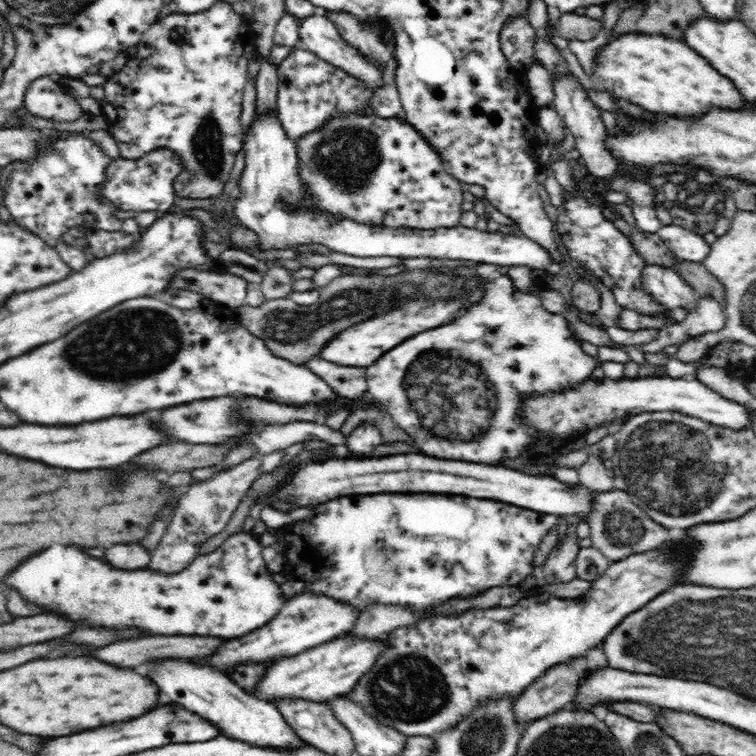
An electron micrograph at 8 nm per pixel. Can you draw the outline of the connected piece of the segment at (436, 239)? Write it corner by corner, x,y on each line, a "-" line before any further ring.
265,113
262,116
257,116
254,118
253,123
248,129
248,133
245,136
244,148
245,148
245,167
239,178
239,192
237,194
237,199
234,201
234,216
238,218
238,222
241,222
246,229
255,233
257,236
257,246
261,250
290,250
292,246
300,246
300,244
324,244
330,250
334,252
342,252
342,254
350,254
350,256
362,256
362,258
374,258
374,256
396,256
401,259
404,258
420,258
420,256
430,256
430,258
450,258
450,260
473,260
477,263
486,263
490,268
500,267
500,266
526,266
534,270
546,270
551,262
554,262
551,254
542,248
540,244
531,238
525,237
523,234
503,234
500,231
489,232
478,230
475,227
467,228
466,226
458,225
455,227
436,227
435,229
414,229
412,227
384,227
384,225
366,225
364,223
358,223
352,219
334,219
334,216
329,216
328,213
322,210
299,210
296,207
299,202
302,202
302,198
306,197
306,189
304,189
304,183
302,183
302,177
298,173
298,166
300,166
300,159
298,159
298,151
296,151
297,144
292,141
288,135
286,135
285,130
282,128
281,122
276,116
277,113

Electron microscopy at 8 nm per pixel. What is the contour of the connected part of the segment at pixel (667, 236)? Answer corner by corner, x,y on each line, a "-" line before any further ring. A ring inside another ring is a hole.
674,224
672,226
664,225
660,230
657,230
656,234
678,259
702,263
702,260
710,252
710,244
705,240
705,237
687,228
680,228

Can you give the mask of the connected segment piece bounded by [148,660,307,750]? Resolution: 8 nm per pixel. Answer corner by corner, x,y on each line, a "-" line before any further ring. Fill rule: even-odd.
158,660
158,662
152,662
152,668
148,668
148,676
174,702
204,716
208,722
219,728
222,735
228,738
256,746
283,748
284,750
296,750
307,744
294,733
274,703
264,702
264,698
255,694
254,696
246,694
236,686
235,682
218,670
204,668
192,662
184,662
184,660

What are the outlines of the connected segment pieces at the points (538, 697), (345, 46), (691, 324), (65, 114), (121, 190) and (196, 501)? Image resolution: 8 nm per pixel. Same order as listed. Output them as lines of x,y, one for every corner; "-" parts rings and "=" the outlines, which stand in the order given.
601,645
590,648
584,656
576,657
574,660
568,660
566,664
556,664
544,672
544,676
536,679
528,689
515,700
513,704
513,713
515,719
524,725
536,719
548,716
554,712
560,711
568,706
578,692
578,681
588,672
594,669
607,667
609,665
607,656
601,649
=
321,11
314,13
312,16
307,16
300,21
299,42
295,48
313,52
317,57
334,65
334,67
352,74
355,78
360,78
373,92
376,92
384,84
382,83
382,80
384,80
383,68
379,64
366,60
352,45
348,44
338,32
335,24
=
712,296
696,297
696,308
683,321
670,322
659,330
653,341
638,345
637,348
644,354
660,353
670,344
680,346
695,336
724,328
725,320
720,306
=
42,76
31,82
24,102
24,108
33,116
46,120
72,122
84,114
73,96
53,76
=
156,149
138,160
128,160
122,157
112,159
106,172
106,184
100,193
122,211
136,211
137,213
162,211
165,213
170,208
174,208
176,195
172,185
175,178
184,170
184,162
181,159
175,151
170,149
=
255,455
227,470
215,473
216,476
212,480
200,481
200,484
190,486
190,490
180,498
174,520
170,522
166,534
162,536
162,540
158,542
152,554
150,568
166,574
168,572
176,574
188,568
199,555
200,545
224,530
240,500
247,494
246,490
250,488
250,484
261,475
260,466
262,466
262,457

